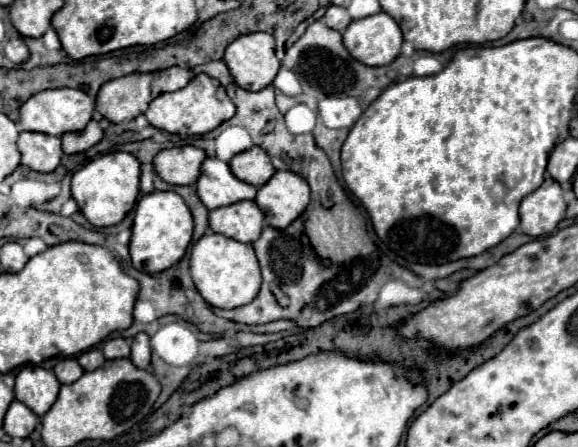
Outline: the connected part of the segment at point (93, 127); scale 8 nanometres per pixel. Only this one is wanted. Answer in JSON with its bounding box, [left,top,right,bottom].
[62,119,102,155]

